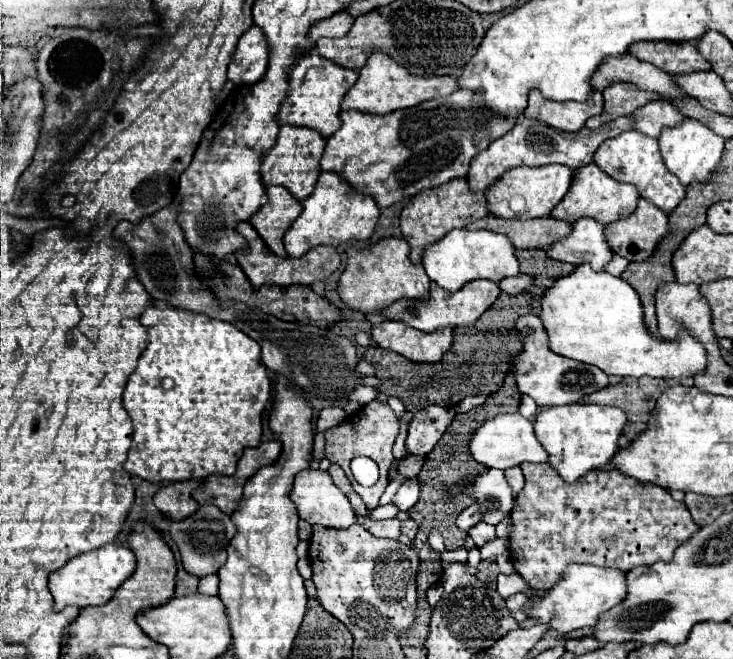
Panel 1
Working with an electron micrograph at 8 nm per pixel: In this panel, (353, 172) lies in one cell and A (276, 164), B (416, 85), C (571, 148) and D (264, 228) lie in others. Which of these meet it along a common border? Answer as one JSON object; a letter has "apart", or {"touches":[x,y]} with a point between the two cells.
{"A":{"touches":[322,155]},"B":{"touches":[401,108]},"C":{"touches":[489,145]},"D":"apart"}

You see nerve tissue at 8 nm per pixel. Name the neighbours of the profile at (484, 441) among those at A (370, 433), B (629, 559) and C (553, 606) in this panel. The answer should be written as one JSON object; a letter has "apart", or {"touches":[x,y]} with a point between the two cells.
{"A":"apart","B":{"touches":[532,462]},"C":"apart"}

